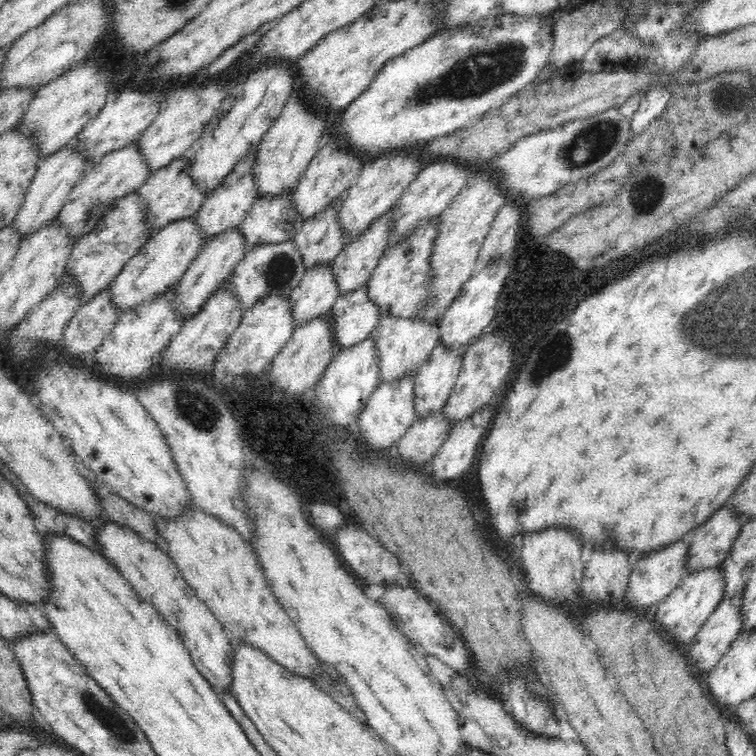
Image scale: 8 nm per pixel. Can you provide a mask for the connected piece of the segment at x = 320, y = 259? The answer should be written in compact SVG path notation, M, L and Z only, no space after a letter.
M330 202L328 208L304 220L302 228L296 233L295 245L300 251L306 268L318 264L331 264L342 252L345 233L338 220L340 202Z

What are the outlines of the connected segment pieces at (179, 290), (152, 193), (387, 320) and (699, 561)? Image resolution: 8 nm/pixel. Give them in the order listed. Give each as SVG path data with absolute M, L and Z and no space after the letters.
M239 227L230 228L222 234L208 238L198 252L198 256L192 261L184 276L176 286L176 300L172 302L176 313L182 313L184 321L196 316L204 308L203 305L217 292L221 285L232 276L236 265L245 255L245 240Z
M183 156L172 160L168 166L160 168L150 174L146 182L137 190L139 199L146 205L146 224L149 226L150 236L156 230L168 226L170 222L182 220L182 218L195 217L200 210L206 192L200 190L189 175L189 166Z
M385 317L379 320L379 324L371 332L371 339L378 350L381 382L394 382L418 372L418 368L432 355L436 344L441 340L441 328L439 322L426 323L418 318Z
M724 504L695 529L687 550L686 573L721 566L743 523L731 505Z

